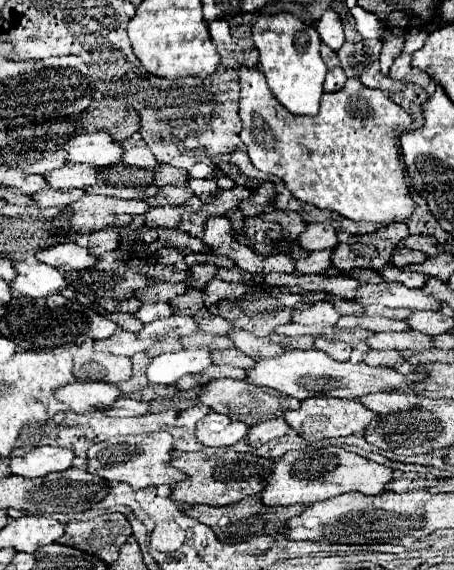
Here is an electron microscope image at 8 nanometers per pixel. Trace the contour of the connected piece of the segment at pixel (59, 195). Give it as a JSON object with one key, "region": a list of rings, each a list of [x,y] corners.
{"region":[[[41,189],[39,193],[35,193],[35,201],[39,207],[55,207],[55,205],[67,205],[73,203],[77,199],[81,199],[87,191],[85,189],[73,189],[73,191],[65,191],[65,189]]]}

